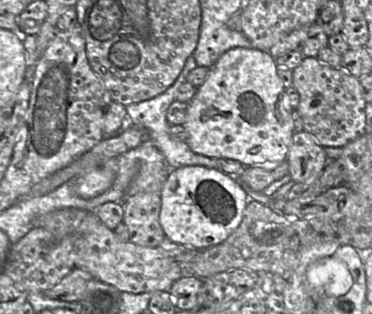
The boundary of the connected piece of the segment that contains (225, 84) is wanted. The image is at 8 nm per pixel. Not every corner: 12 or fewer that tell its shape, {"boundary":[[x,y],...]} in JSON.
{"boundary":[[269,52],[223,53],[186,143],[245,167],[287,159],[292,109]]}

